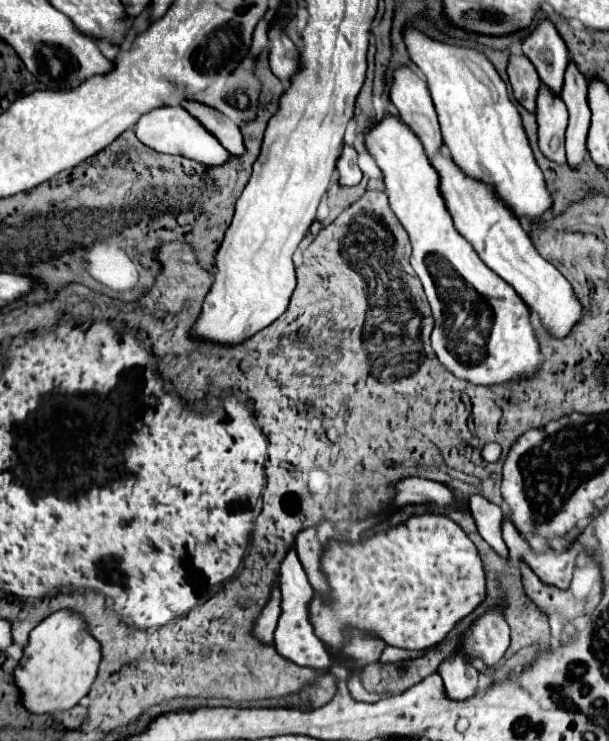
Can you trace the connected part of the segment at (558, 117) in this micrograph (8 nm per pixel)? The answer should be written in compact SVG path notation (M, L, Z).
M541 87L537 97L537 139L541 153L563 165L565 163L565 127L567 127L567 107L559 97L551 97L547 89Z

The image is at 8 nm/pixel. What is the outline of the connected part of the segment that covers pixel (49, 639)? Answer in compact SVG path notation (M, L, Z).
M61 609L43 619L29 635L29 643L25 647L25 655L21 657L17 669L15 669L15 683L19 685L21 691L21 701L31 713L55 713L55 711L65 711L77 705L91 689L97 669L101 661L101 645L99 641L91 635L87 623L83 621L81 613L75 613L71 609Z

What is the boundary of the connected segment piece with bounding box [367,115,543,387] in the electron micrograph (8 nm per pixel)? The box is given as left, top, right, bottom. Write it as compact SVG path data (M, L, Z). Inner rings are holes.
M385 115L381 121L375 121L371 125L371 131L367 133L367 149L375 159L375 163L379 165L379 169L383 171L385 191L389 195L391 211L397 215L397 219L409 233L413 245L411 267L421 279L427 301L431 305L431 313L435 319L435 327L431 333L431 347L437 359L441 361L441 365L455 377L469 381L471 385L483 385L483 387L505 385L505 383L515 383L515 381L535 377L543 361L541 361L541 347L531 325L531 313L523 303L523 299L515 293L515 289L511 289L511 285L503 283L501 277L491 273L491 269L483 265L483 261L479 259L471 243L463 239L455 229L441 193L441 177L431 165L417 135L405 123L401 123L399 117Z

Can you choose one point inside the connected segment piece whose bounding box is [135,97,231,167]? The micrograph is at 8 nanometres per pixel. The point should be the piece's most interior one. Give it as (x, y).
(173, 130)

